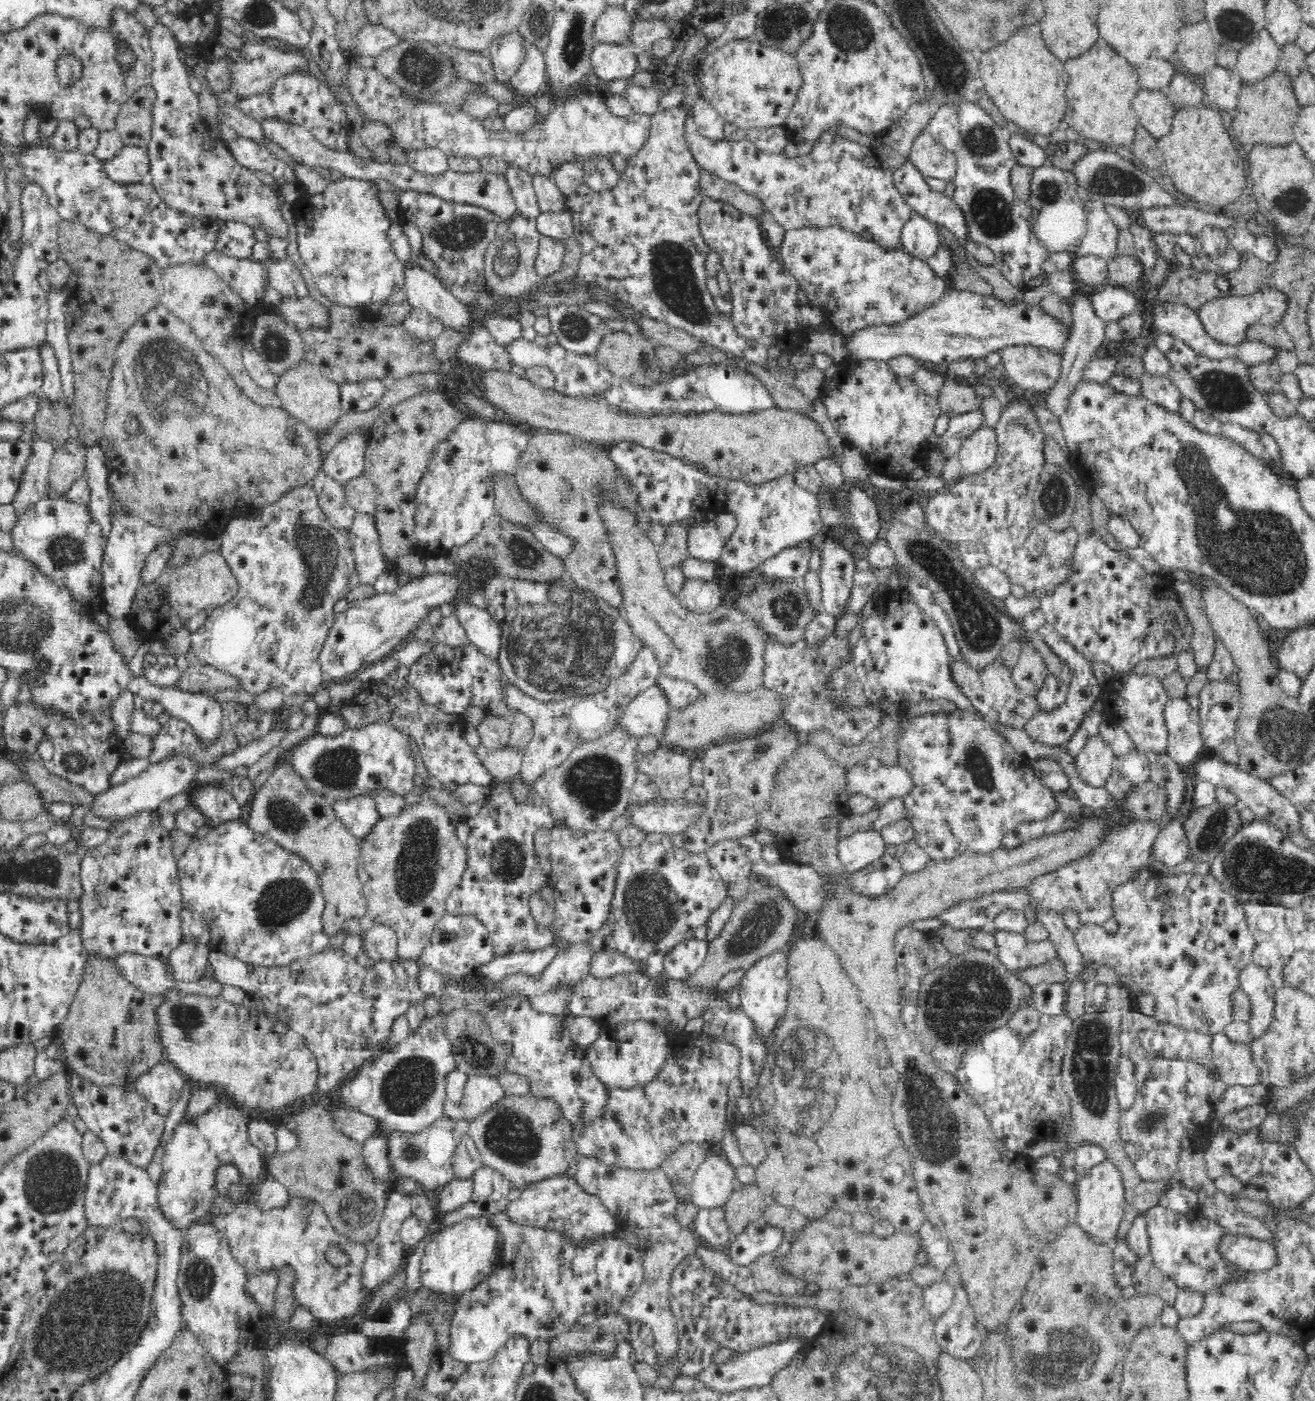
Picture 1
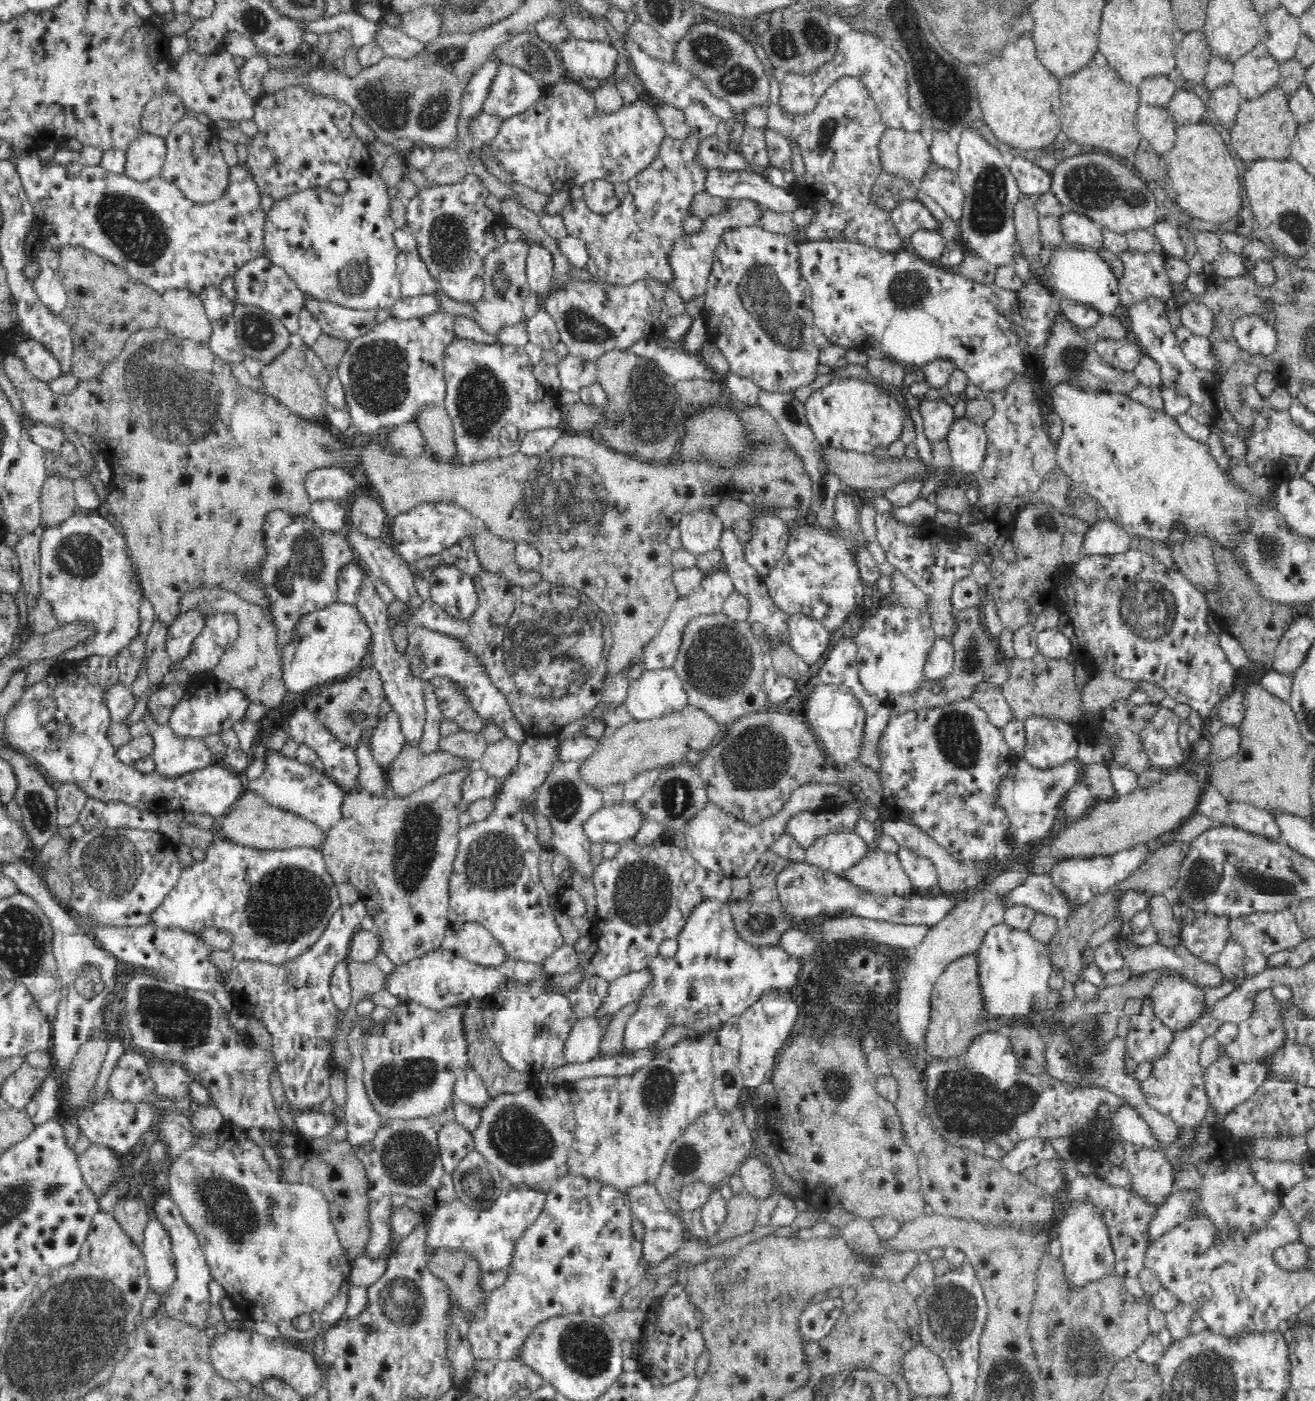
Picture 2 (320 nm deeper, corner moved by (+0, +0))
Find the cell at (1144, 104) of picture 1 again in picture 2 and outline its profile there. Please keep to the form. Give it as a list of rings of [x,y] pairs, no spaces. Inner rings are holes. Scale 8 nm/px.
[[[1144,102],[1139,103],[1135,113],[1135,128],[1159,155],[1170,150],[1175,143],[1177,126],[1175,119],[1165,107]]]

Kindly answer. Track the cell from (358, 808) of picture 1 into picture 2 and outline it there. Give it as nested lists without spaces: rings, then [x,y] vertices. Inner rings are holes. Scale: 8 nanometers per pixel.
[[[267,749],[263,761],[265,769],[262,776],[258,780],[245,782],[245,788],[264,796],[270,804],[296,812],[299,816],[318,824],[326,832],[342,820],[347,790],[331,777],[320,774],[312,765],[301,764],[274,749]]]

